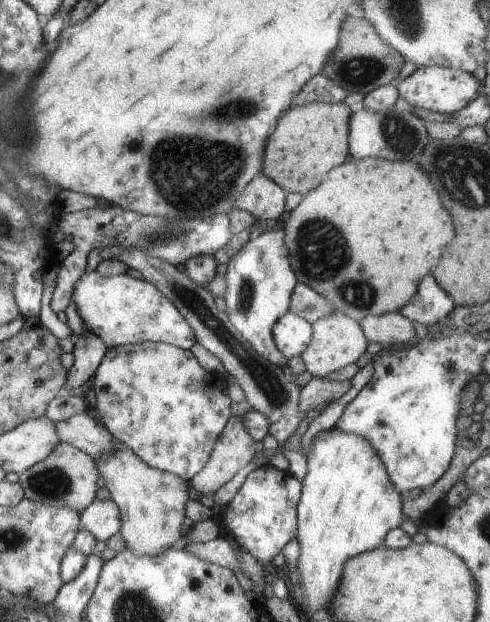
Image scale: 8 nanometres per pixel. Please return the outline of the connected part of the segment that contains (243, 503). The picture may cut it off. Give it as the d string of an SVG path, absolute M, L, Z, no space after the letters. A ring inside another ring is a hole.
M262 465L250 472L242 488L217 522L252 558L261 565L265 573L276 570L274 558L281 553L286 543L297 536L297 507L301 498L302 484L290 471L282 471L272 466Z

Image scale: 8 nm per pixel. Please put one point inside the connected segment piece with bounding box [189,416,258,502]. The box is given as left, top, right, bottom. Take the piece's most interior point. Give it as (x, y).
(235, 448)

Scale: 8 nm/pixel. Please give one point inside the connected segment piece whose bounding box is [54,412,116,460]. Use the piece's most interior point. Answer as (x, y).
(83, 431)

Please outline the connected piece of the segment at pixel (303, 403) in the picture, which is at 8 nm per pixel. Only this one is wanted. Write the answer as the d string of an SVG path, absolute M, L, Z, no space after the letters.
M313 377L299 393L299 412L304 415L318 407L325 408L339 400L350 388L350 381L334 382Z

